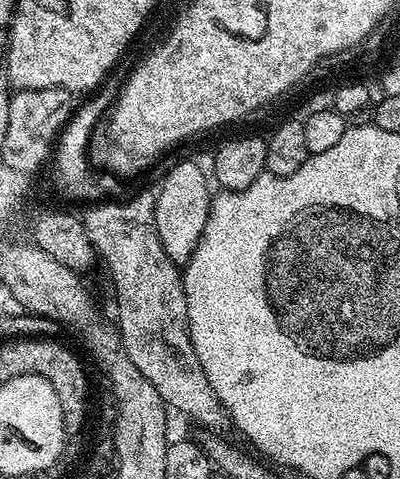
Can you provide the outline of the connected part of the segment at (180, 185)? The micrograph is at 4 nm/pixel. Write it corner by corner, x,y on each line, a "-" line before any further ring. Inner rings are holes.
179,163
163,179
159,191
155,195
155,224
161,237
161,245
165,253
169,253
171,262
185,265
191,260
191,255
197,249
199,239
207,224
211,212
213,198
212,184
209,175
195,163
-
207,179
208,183
207,184

